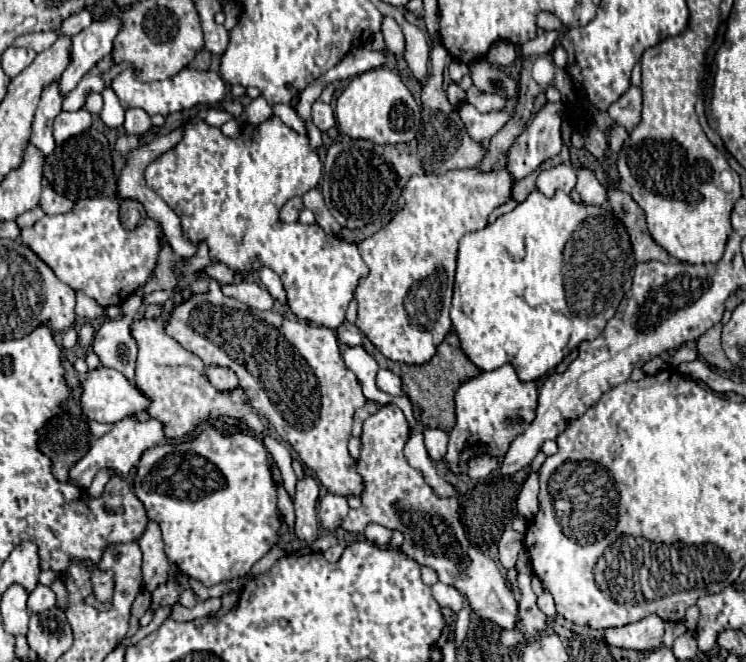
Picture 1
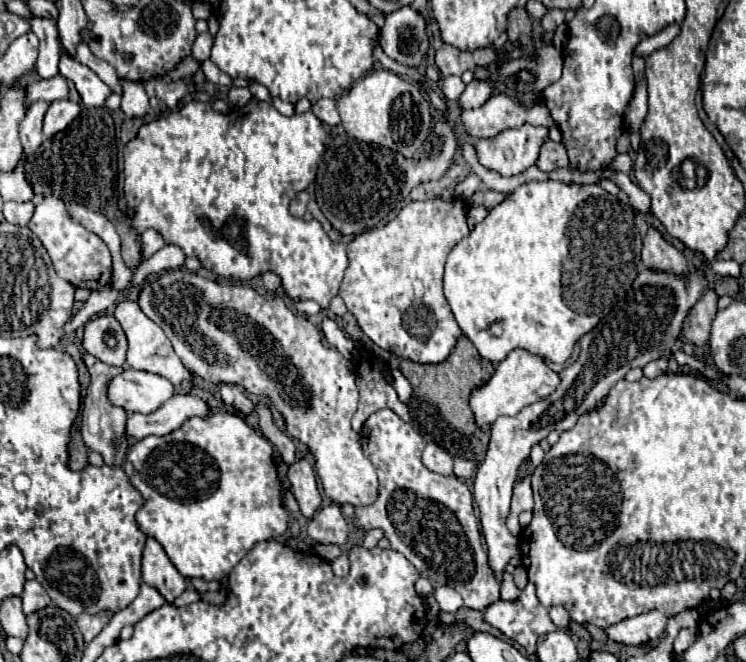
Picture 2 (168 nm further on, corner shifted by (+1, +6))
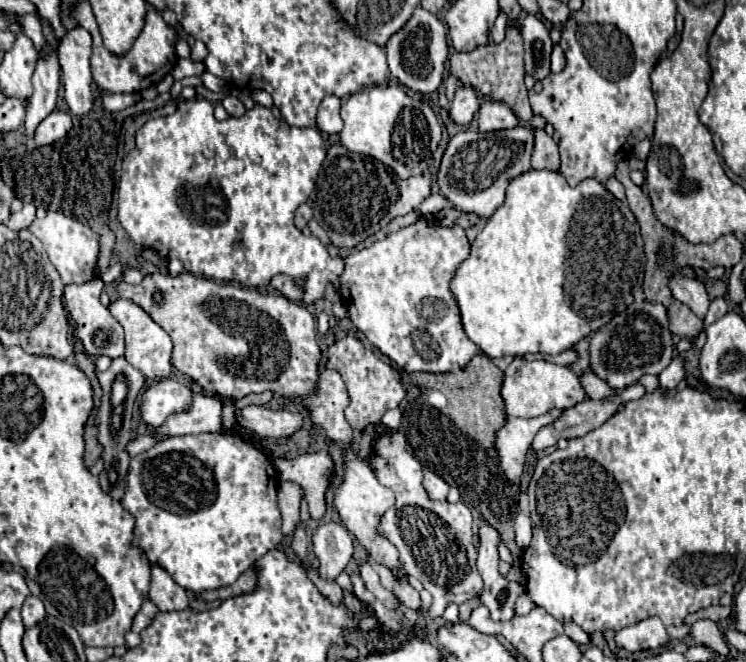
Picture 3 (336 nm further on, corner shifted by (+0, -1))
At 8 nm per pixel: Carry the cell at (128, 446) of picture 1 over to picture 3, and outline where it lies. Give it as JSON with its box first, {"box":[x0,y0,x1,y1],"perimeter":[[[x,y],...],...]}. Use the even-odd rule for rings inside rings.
{"box":[153,395,223,439],"perimeter":[[[193,395],[193,407],[189,407],[189,411],[181,411],[181,415],[169,415],[169,419],[153,433],[165,439],[165,437],[181,437],[189,433],[221,431],[221,429],[223,429],[221,403],[215,397]]]}

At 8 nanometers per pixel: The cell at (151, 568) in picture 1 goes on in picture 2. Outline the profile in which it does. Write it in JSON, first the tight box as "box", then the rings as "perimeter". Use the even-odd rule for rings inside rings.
{"box":[142,538,186,602],"perimeter":[[[152,538],[146,540],[142,556],[142,580],[156,588],[166,602],[174,602],[174,598],[186,590],[186,578],[176,574],[176,568],[172,566],[164,548]]]}

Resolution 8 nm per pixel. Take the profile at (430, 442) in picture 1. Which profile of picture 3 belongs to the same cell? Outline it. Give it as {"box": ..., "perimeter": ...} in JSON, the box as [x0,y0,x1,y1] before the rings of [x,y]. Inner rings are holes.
{"box":[423,469,449,501],"perimeter":[[[425,469],[425,479],[423,479],[423,485],[429,493],[431,499],[437,499],[437,501],[445,501],[447,499],[447,493],[449,493],[449,483],[439,477],[435,471],[431,469]]]}

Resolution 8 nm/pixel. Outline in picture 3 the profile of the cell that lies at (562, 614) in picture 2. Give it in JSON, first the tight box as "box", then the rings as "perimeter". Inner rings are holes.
{"box":[563,623,589,645],"perimeter":[[[563,623],[563,629],[565,629],[565,635],[571,637],[575,643],[579,645],[589,645],[589,635],[575,623]]]}

